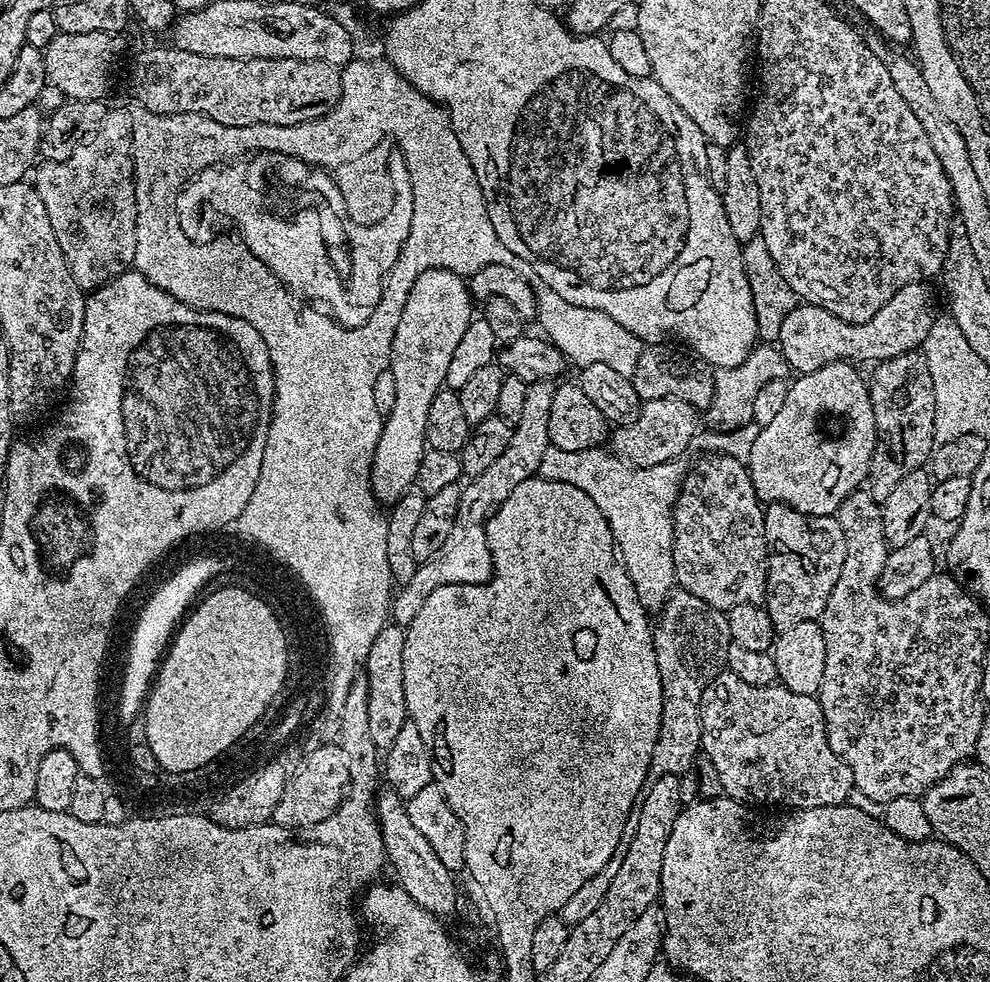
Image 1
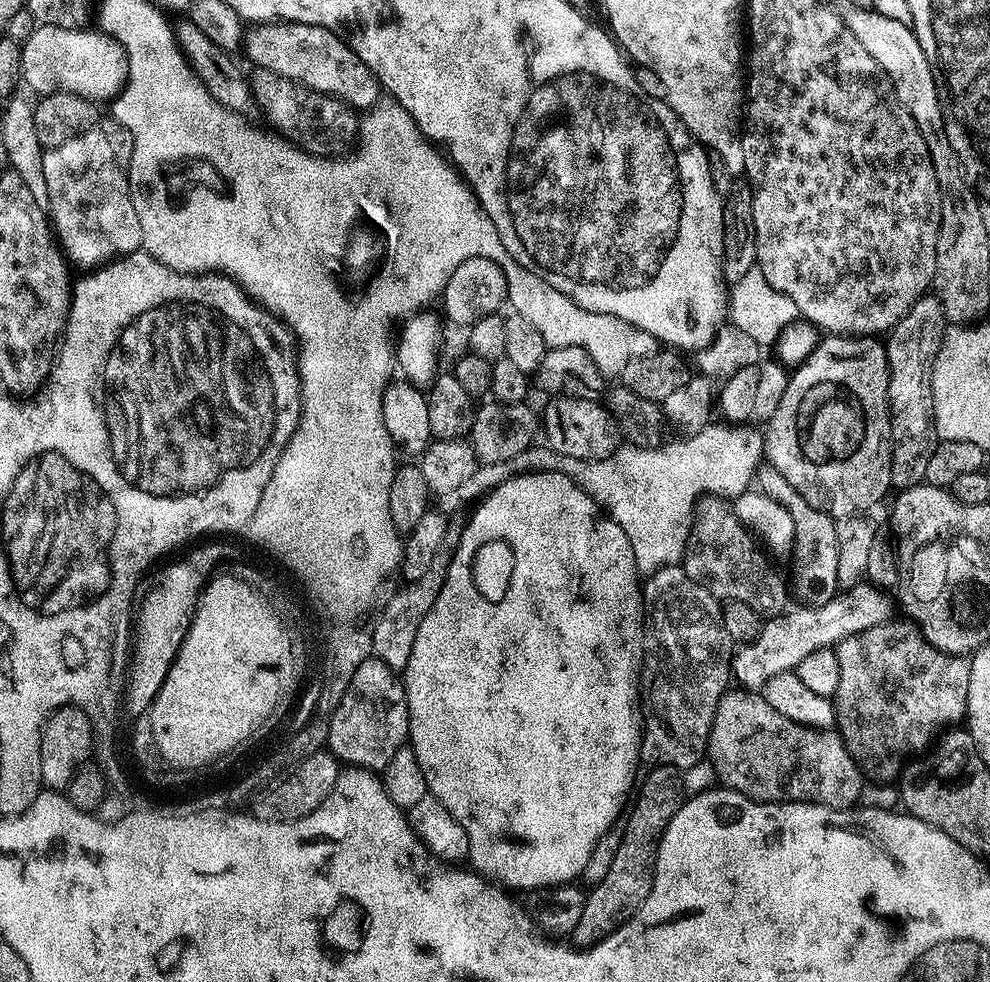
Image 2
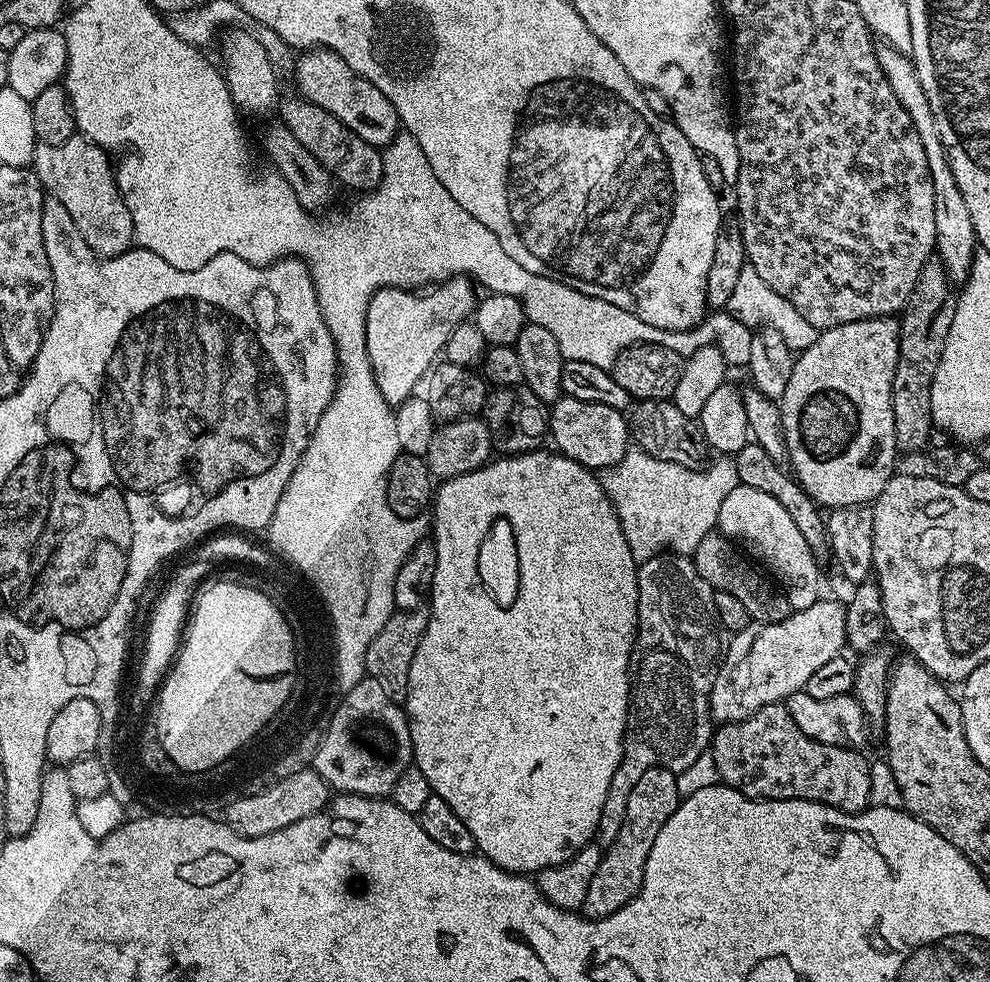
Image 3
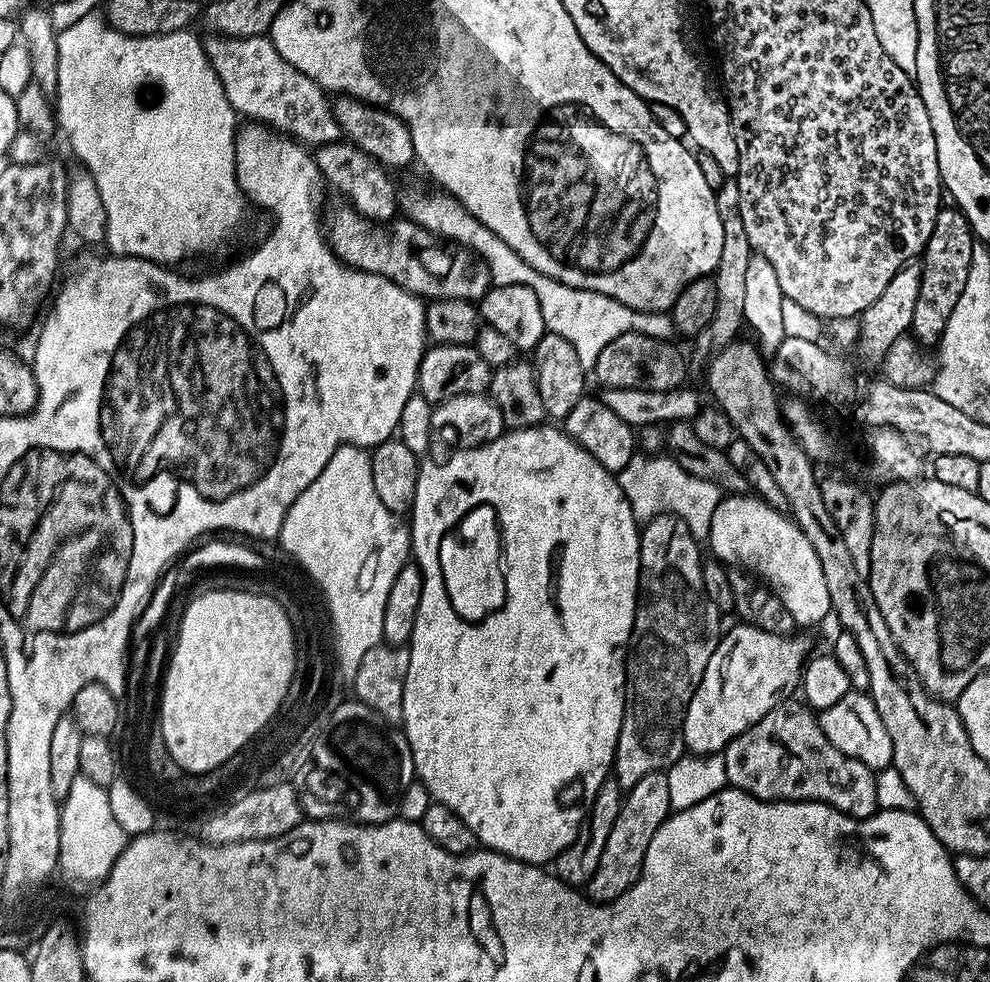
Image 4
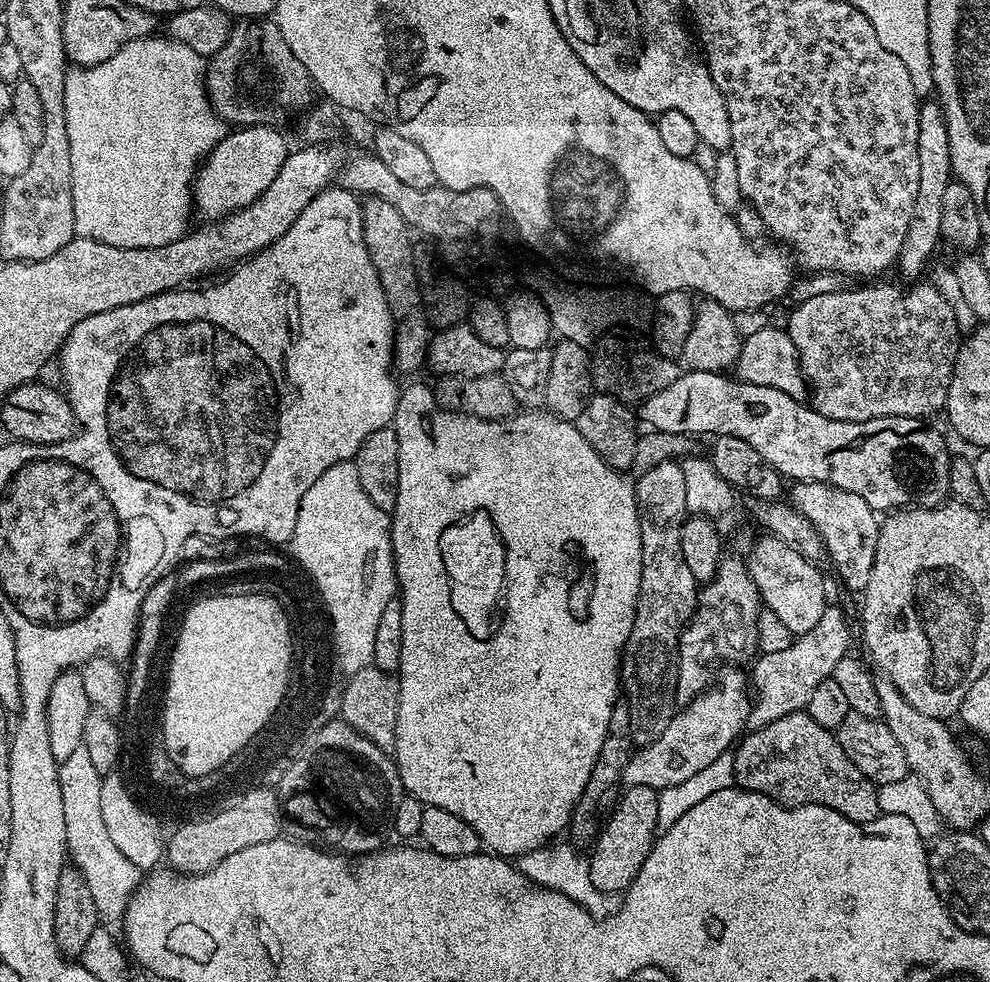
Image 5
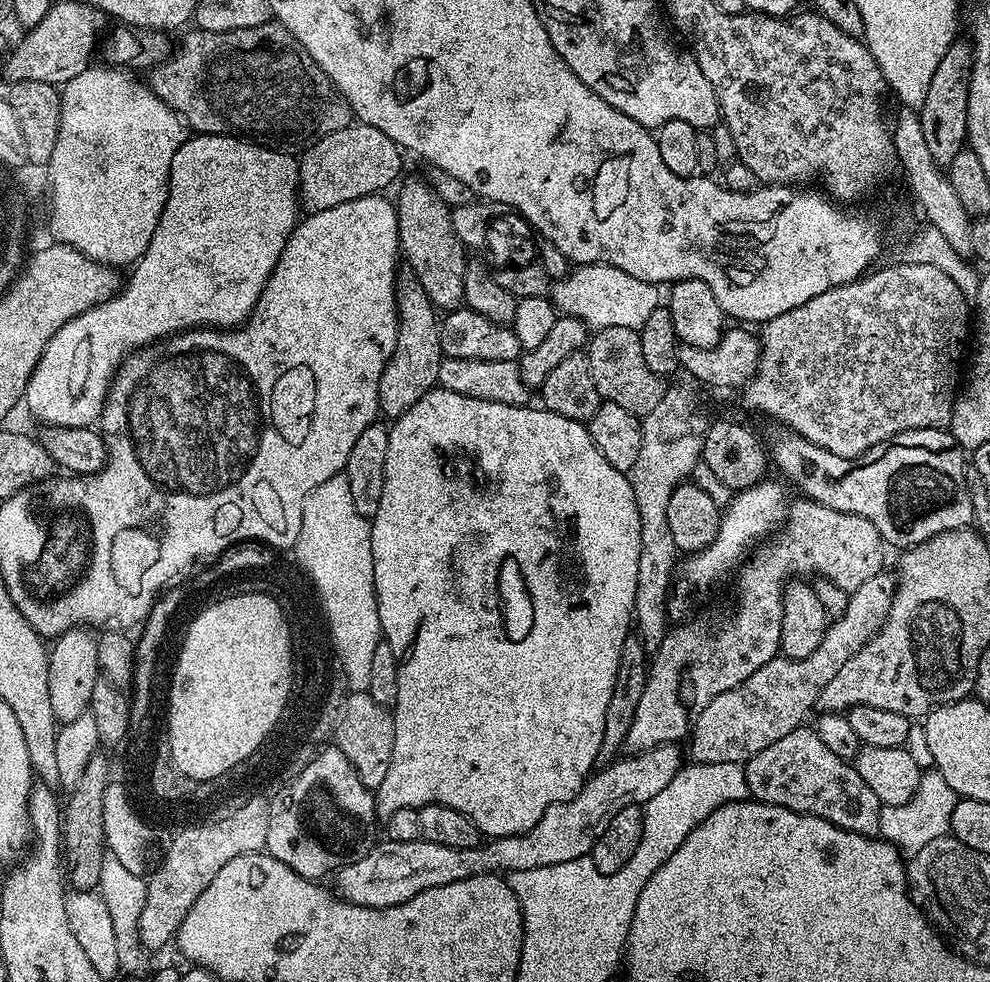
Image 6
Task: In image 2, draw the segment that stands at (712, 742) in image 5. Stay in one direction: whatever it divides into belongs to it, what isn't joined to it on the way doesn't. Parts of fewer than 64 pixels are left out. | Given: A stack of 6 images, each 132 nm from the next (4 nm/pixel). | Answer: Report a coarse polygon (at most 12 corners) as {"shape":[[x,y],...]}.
{"shape":[[861,582],[830,602],[765,619],[735,653],[756,690],[816,648],[889,623],[892,600]]}

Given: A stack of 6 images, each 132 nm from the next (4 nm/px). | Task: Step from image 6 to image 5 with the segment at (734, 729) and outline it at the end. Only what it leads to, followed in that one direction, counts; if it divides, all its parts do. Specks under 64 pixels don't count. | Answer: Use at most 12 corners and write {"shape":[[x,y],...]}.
{"shape":[[828,606],[786,650],[751,665],[748,728],[805,711],[849,655],[843,610]]}

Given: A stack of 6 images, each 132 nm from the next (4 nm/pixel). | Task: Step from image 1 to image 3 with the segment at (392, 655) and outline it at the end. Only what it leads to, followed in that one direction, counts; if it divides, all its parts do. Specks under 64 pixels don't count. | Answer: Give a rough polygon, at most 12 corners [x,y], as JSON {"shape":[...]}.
{"shape":[[359,680],[311,767],[333,793],[391,797],[414,760],[405,709]]}

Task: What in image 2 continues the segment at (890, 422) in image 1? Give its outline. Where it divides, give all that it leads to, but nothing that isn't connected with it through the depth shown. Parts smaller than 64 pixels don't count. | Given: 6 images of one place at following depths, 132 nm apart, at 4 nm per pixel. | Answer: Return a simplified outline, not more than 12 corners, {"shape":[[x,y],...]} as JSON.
{"shape":[[925,294],[886,336],[892,488],[925,483],[946,321]]}

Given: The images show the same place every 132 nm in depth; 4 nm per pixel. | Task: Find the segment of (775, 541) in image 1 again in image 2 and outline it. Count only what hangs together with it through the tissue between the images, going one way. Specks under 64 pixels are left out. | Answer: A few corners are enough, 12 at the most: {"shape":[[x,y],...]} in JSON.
{"shape":[[778,470],[755,483],[793,523],[790,588],[817,608],[838,592],[836,520]]}

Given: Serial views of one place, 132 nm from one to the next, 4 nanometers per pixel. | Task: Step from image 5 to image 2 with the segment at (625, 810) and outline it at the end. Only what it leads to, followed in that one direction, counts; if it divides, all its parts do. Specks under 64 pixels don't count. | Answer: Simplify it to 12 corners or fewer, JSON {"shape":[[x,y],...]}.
{"shape":[[668,762],[645,780],[570,935],[587,950],[636,915],[685,795]]}

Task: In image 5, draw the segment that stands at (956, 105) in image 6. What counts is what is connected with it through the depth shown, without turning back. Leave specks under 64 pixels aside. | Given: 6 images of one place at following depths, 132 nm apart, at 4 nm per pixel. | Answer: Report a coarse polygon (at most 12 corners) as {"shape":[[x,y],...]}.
{"shape":[[939,103],[918,114],[918,198],[898,269],[920,278],[941,247],[942,197],[954,183]]}

